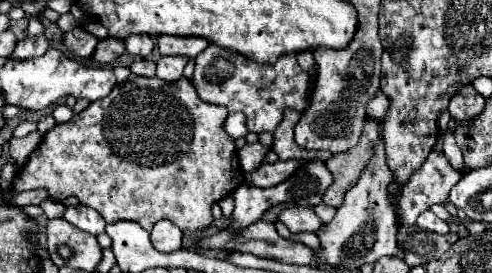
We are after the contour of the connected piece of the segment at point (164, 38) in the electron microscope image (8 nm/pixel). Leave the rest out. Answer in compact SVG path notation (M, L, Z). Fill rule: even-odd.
M160 35L158 37L158 49L162 55L186 55L196 57L204 47L208 45L202 37L172 37L172 35Z

